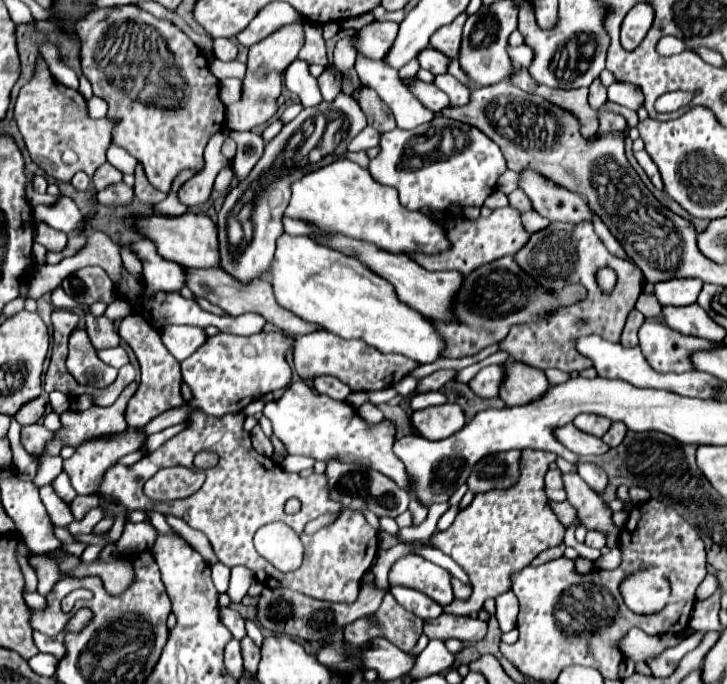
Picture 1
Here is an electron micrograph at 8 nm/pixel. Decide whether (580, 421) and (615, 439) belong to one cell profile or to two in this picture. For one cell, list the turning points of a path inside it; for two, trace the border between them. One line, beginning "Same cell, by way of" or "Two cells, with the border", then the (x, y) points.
Two cells, with the border (602, 438), (607, 433), (607, 430), (609, 430), (609, 428), (611, 427), (612, 421)

